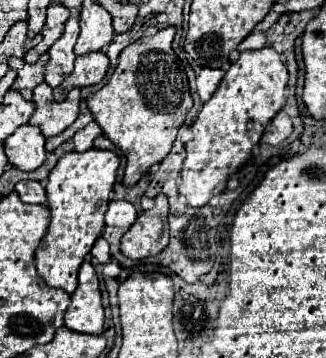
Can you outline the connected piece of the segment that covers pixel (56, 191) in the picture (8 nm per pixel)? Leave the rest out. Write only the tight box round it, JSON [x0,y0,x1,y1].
[34,149,120,293]

